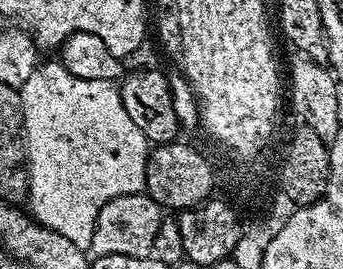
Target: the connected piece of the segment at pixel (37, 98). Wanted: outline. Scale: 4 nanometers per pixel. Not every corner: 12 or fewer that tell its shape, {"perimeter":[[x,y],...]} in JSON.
{"perimeter":[[57,59],[21,93],[28,208],[91,250],[144,190],[151,142],[121,90]]}

